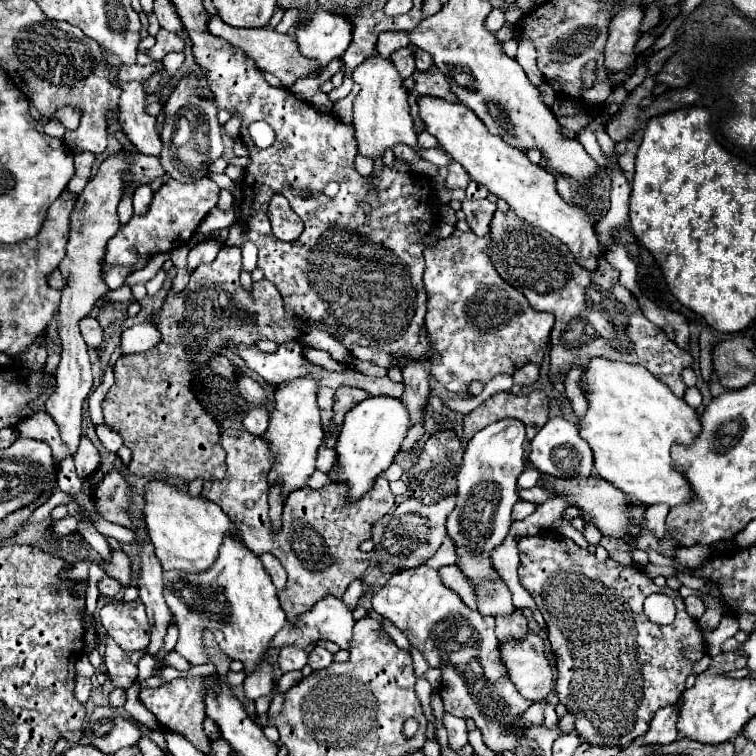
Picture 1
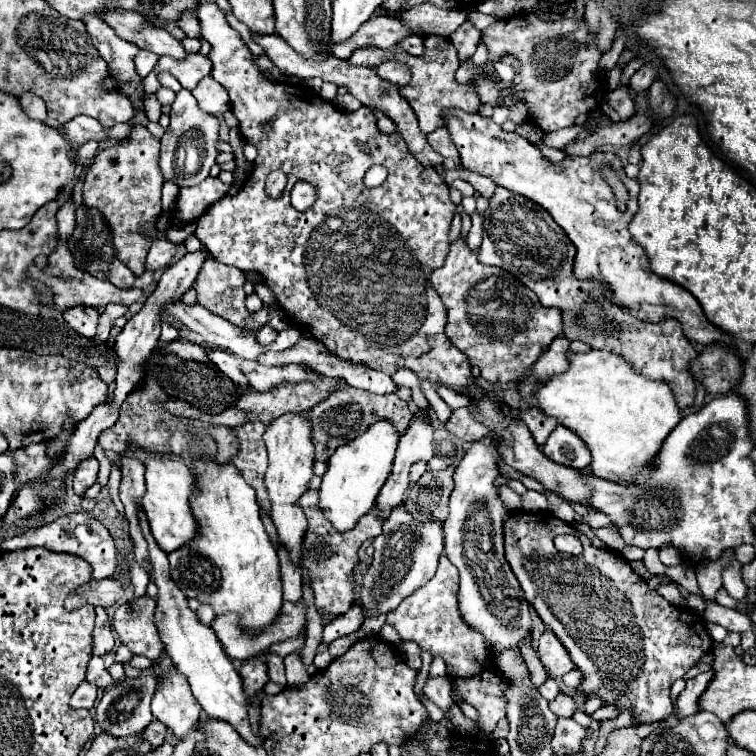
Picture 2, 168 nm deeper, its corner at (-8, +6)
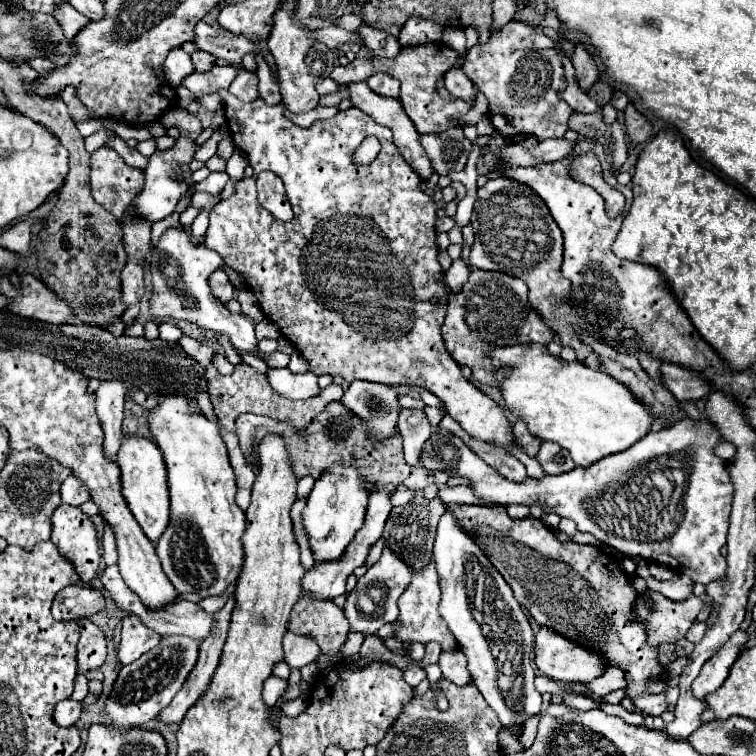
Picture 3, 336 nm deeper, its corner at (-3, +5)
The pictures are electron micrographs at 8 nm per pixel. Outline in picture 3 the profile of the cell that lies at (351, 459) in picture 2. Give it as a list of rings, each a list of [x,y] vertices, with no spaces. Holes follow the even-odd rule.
[[[340,465],[332,467],[332,471],[326,471],[322,479],[316,481],[302,511],[302,525],[308,535],[308,547],[314,561],[336,561],[344,555],[348,543],[364,523],[368,503],[368,491],[364,485],[366,483],[356,475],[356,471],[352,471],[352,467]]]

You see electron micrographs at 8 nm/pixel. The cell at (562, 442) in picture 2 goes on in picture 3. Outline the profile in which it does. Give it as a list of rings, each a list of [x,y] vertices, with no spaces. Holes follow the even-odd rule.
[[[542,443],[536,459],[546,475],[560,475],[574,469],[574,463],[568,451],[564,451],[560,445],[554,445],[554,443]]]

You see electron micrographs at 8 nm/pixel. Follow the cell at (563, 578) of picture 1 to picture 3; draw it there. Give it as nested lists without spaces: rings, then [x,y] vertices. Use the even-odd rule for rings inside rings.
[[[452,505],[448,511],[454,515],[458,525],[476,541],[476,545],[484,551],[490,563],[500,571],[500,575],[508,581],[516,601],[530,611],[538,625],[546,625],[564,637],[592,647],[606,655],[610,665],[620,667],[626,673],[628,681],[628,697],[634,699],[636,709],[646,711],[648,715],[662,715],[668,707],[664,693],[648,695],[644,687],[650,679],[664,677],[666,669],[658,663],[656,653],[658,647],[648,647],[644,625],[634,621],[632,607],[638,599],[638,593],[630,585],[630,577],[622,573],[616,557],[610,553],[592,547],[592,545],[578,545],[578,543],[560,543],[552,531],[538,519],[510,519],[506,507],[482,507],[482,505]]]

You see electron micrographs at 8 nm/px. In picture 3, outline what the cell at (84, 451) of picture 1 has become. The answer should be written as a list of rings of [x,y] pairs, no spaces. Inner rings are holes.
[[[68,477],[62,485],[60,485],[60,497],[62,497],[62,503],[68,503],[72,507],[80,507],[82,503],[88,501],[88,491],[84,491],[82,483]]]

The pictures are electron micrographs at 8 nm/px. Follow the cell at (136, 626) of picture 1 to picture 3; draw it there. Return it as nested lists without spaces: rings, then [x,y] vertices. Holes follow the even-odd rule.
[[[128,615],[122,623],[122,633],[120,633],[120,647],[118,647],[118,659],[122,665],[128,665],[136,659],[140,659],[144,653],[148,653],[160,637],[154,631],[148,631],[136,615]]]

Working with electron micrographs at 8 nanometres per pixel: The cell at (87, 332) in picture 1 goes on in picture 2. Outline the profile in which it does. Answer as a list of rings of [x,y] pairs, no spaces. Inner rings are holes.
[[[75,306],[69,312],[63,314],[67,324],[83,338],[93,338],[97,332],[97,322],[99,322],[99,312],[89,306]]]

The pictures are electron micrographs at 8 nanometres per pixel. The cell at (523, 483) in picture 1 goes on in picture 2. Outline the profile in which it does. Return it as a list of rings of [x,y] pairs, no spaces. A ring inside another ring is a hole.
[[[527,490],[523,494],[523,510],[547,510],[547,496],[537,490]]]

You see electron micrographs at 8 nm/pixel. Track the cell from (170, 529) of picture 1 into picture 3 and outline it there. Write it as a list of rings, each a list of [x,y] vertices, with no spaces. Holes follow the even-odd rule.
[[[124,435],[120,451],[116,455],[116,463],[120,467],[120,481],[122,481],[122,495],[132,511],[134,519],[146,533],[146,537],[156,543],[160,535],[164,533],[164,527],[168,527],[168,483],[166,483],[166,467],[160,449],[140,435]]]

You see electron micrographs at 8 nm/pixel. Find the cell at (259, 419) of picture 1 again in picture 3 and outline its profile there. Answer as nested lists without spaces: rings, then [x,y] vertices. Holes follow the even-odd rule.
[[[246,363],[236,365],[232,375],[220,375],[212,365],[208,365],[204,375],[206,375],[206,381],[208,381],[208,393],[210,393],[210,401],[212,401],[212,407],[214,407],[214,415],[218,417],[220,427],[224,431],[230,431],[230,433],[236,431],[234,423],[244,413],[266,415],[266,417],[272,417],[272,419],[288,421],[296,431],[302,433],[312,423],[312,419],[326,409],[326,405],[330,401],[338,401],[340,395],[344,393],[340,385],[328,385],[326,389],[322,389],[322,393],[318,397],[304,399],[304,401],[290,401],[290,399],[284,399],[282,395],[276,395],[276,391],[272,391],[272,387],[268,387],[266,375],[254,371]]]

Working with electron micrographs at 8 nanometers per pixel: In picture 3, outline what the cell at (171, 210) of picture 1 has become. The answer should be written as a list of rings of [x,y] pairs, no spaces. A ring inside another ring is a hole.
[[[210,173],[202,183],[192,185],[192,193],[196,191],[204,191],[204,193],[220,193],[224,189],[224,185],[228,183],[228,175],[222,173]]]

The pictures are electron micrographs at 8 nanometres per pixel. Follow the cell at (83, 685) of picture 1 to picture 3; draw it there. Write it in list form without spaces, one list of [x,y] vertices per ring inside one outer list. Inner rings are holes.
[[[66,699],[66,701],[56,703],[54,713],[52,713],[52,719],[54,719],[54,723],[58,727],[72,727],[78,721],[80,713],[82,713],[82,705],[78,701]]]

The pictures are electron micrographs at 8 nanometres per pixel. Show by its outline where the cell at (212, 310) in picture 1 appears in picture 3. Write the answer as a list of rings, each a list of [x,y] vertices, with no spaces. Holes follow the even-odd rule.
[[[222,269],[216,271],[208,283],[210,283],[210,287],[212,287],[212,293],[214,293],[222,303],[230,301],[232,293],[234,293],[234,287],[232,287],[232,283],[228,281],[228,277],[226,277],[226,273],[224,273]]]

